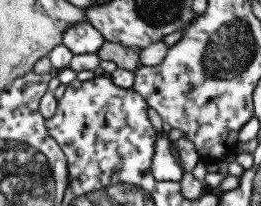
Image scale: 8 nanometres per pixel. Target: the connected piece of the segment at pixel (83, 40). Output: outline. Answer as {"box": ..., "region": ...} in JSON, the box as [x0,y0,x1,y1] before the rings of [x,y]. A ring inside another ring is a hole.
{"box":[62,21,105,55],"region":[[[78,21],[76,25],[68,27],[62,36],[62,45],[68,47],[74,55],[97,53],[105,42],[102,32],[88,21]]]}

